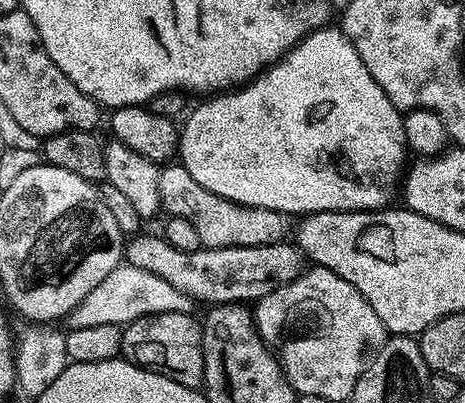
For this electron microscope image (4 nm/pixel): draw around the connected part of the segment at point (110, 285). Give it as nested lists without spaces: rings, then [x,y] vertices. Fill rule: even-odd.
[[[122,262],[82,302],[74,306],[72,312],[66,317],[68,328],[81,328],[82,326],[110,326],[119,324],[127,326],[138,318],[149,316],[150,314],[166,314],[167,312],[187,312],[193,311],[193,301],[188,299],[182,290],[174,290],[170,282],[163,281],[156,274],[150,274],[148,270],[138,270],[138,266]]]

